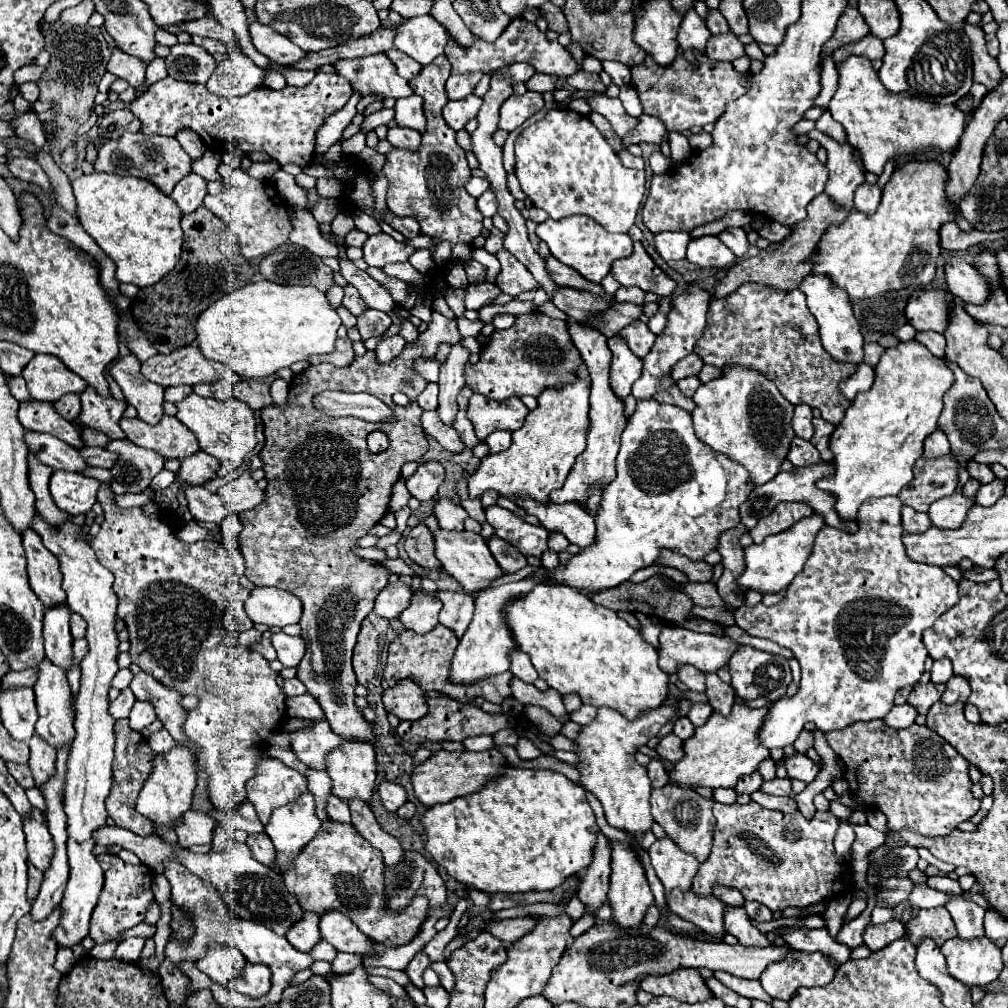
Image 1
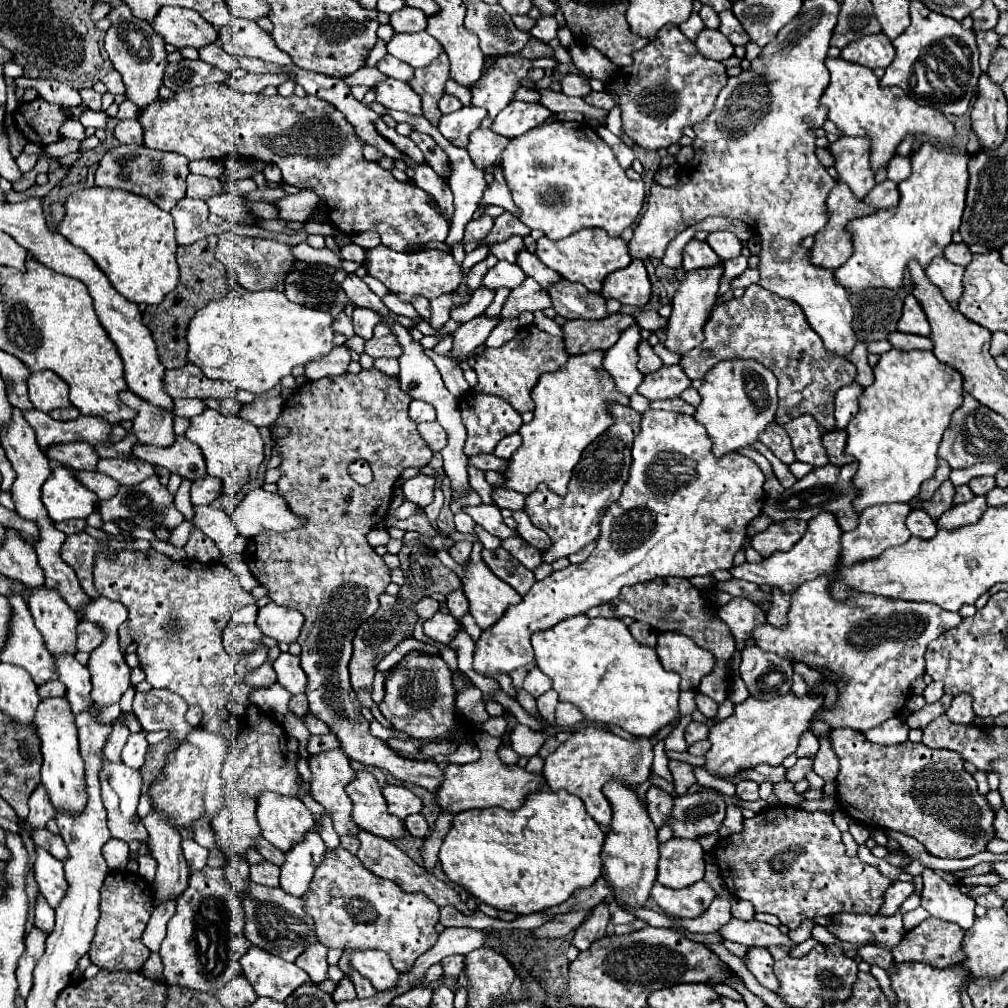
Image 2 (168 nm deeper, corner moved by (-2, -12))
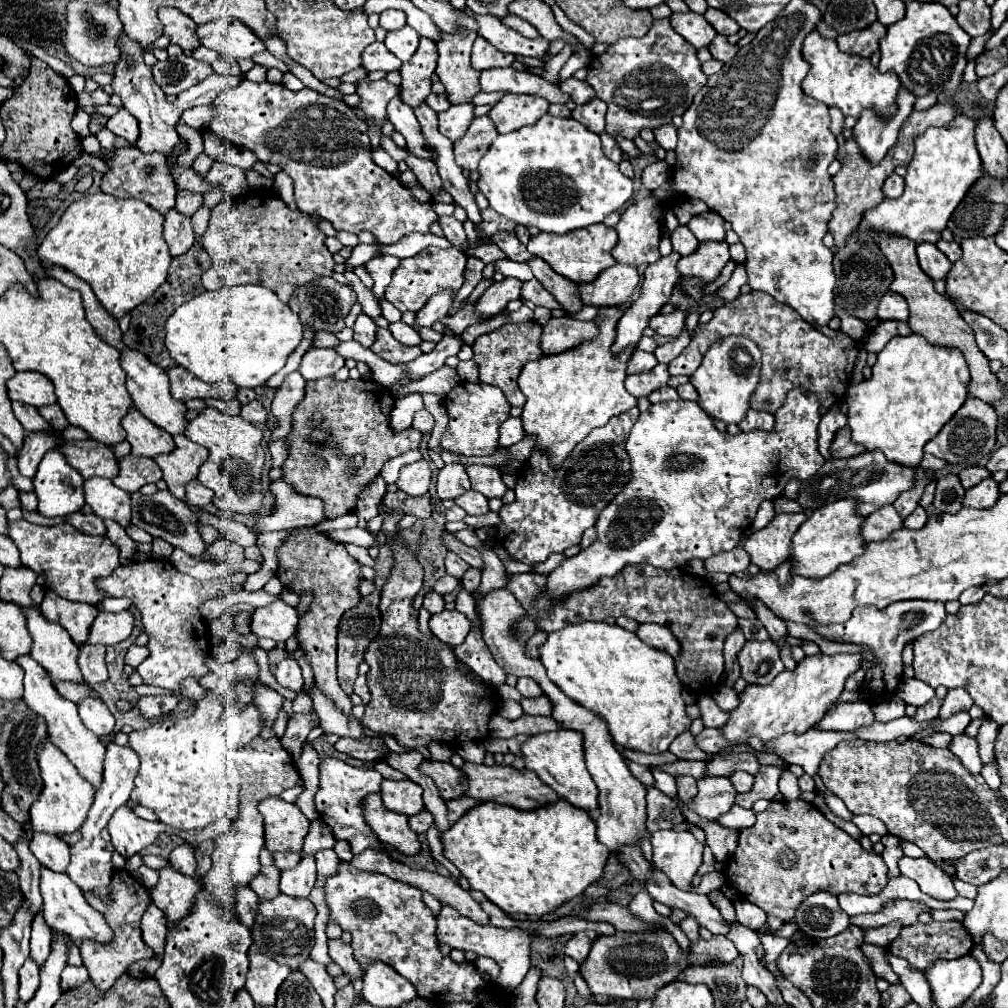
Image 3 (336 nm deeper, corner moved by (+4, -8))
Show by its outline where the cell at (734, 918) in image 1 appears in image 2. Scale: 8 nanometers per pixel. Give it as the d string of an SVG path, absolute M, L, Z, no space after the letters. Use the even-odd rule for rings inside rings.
M749 948L747 968L753 972L753 976L759 980L759 984L769 988L771 992L779 990L777 976L773 974L773 958L765 948Z

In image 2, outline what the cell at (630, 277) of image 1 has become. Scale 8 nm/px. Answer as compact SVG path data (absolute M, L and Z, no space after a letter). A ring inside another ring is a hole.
M633 260L627 268L609 274L603 282L601 296L615 298L623 306L645 306L651 296L651 282L641 260Z

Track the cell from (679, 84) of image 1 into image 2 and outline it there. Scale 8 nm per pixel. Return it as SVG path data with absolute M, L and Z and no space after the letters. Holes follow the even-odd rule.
M677 26L661 28L657 42L633 52L629 66L617 68L613 80L605 82L605 92L619 96L623 132L645 150L659 150L675 144L683 136L683 128L701 122L715 104L719 90L725 86L727 74L721 62L701 58L691 40Z

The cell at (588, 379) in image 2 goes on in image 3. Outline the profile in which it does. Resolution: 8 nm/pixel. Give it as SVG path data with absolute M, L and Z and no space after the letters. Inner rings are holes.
M601 308L595 318L601 332L595 340L581 342L575 350L527 362L521 370L519 388L527 398L521 414L523 430L525 436L535 436L535 450L547 454L553 468L559 468L575 444L579 444L593 428L605 426L609 418L637 406L637 400L625 390L625 370L633 350L619 354L611 352L615 324L621 314L619 308Z

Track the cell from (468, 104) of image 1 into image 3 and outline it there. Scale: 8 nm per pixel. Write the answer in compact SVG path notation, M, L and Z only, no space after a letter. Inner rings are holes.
M453 104L449 110L439 112L439 132L449 140L459 140L473 122L473 104Z

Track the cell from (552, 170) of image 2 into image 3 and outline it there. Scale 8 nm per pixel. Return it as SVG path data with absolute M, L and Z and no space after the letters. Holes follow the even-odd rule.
M541 116L535 124L519 128L509 134L499 134L487 154L479 162L479 190L489 200L489 206L501 216L513 220L521 226L535 226L541 232L567 234L577 228L603 222L611 212L623 208L623 204L633 194L633 180L619 172L619 164L607 160L601 140L595 132L587 130L581 122L573 118Z

